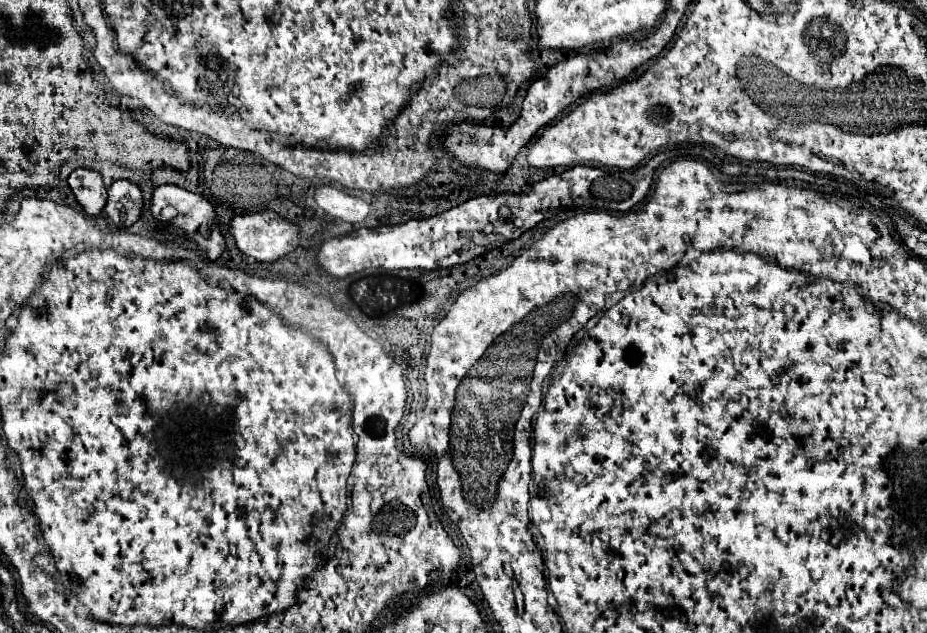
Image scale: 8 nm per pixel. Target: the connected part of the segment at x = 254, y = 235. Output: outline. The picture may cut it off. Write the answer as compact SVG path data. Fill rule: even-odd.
M272 211L234 217L230 221L230 235L236 241L236 247L240 249L240 253L256 259L258 263L278 261L282 255L286 255L298 247L298 227Z

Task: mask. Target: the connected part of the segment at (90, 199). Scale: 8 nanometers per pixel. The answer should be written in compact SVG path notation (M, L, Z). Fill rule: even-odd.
M76 169L68 177L68 185L70 185L76 201L82 205L82 209L90 217L98 217L106 203L106 187L102 183L100 173L88 171L88 169Z

